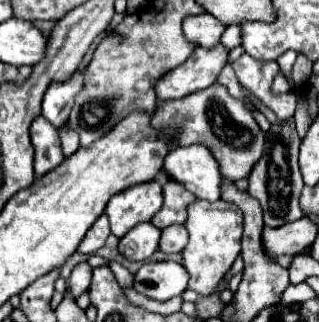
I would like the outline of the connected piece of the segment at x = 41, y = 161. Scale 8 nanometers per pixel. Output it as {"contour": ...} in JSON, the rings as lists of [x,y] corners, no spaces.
{"contour":[[[37,117],[31,125],[31,141],[35,147],[35,175],[41,177],[55,169],[65,157],[57,129],[45,119]]]}

